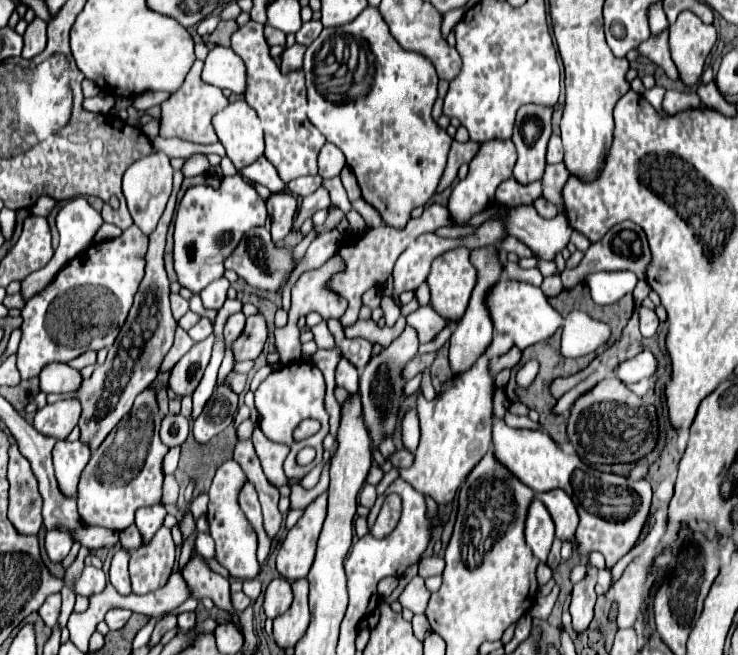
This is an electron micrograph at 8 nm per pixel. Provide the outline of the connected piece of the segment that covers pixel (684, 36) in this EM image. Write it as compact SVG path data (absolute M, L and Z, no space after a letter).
M682 12L668 28L668 34L670 54L678 68L680 80L686 86L694 86L700 80L706 56L716 42L716 28L702 24L692 12Z

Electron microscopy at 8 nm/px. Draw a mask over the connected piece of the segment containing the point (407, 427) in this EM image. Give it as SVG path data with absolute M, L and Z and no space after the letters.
M406 410L402 416L402 444L414 453L420 440L419 419L415 410Z

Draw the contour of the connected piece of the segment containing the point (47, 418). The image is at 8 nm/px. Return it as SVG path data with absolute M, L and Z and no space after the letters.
M76 398L60 400L60 402L44 406L42 410L36 412L34 428L38 432L42 432L44 436L64 440L72 432L72 428L78 424L80 412L82 412L82 406Z

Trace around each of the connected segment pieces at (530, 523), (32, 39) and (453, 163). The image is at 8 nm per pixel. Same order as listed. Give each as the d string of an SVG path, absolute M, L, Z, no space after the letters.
M536 498L530 502L530 510L526 514L524 536L526 536L526 544L532 548L534 556L538 560L546 562L546 556L548 556L552 540L554 540L554 522L552 522L546 506L542 506L542 502Z
M38 16L28 24L26 32L24 32L24 50L22 50L22 58L32 60L36 54L40 54L46 48L46 22L40 20Z
M452 140L450 154L448 154L448 166L444 170L444 176L442 176L440 184L438 184L438 192L436 194L444 192L454 182L454 178L458 174L458 168L462 164L468 164L474 158L474 154L478 152L478 148L480 148L480 144L474 142L474 140L468 140L468 142L456 142L456 140Z

